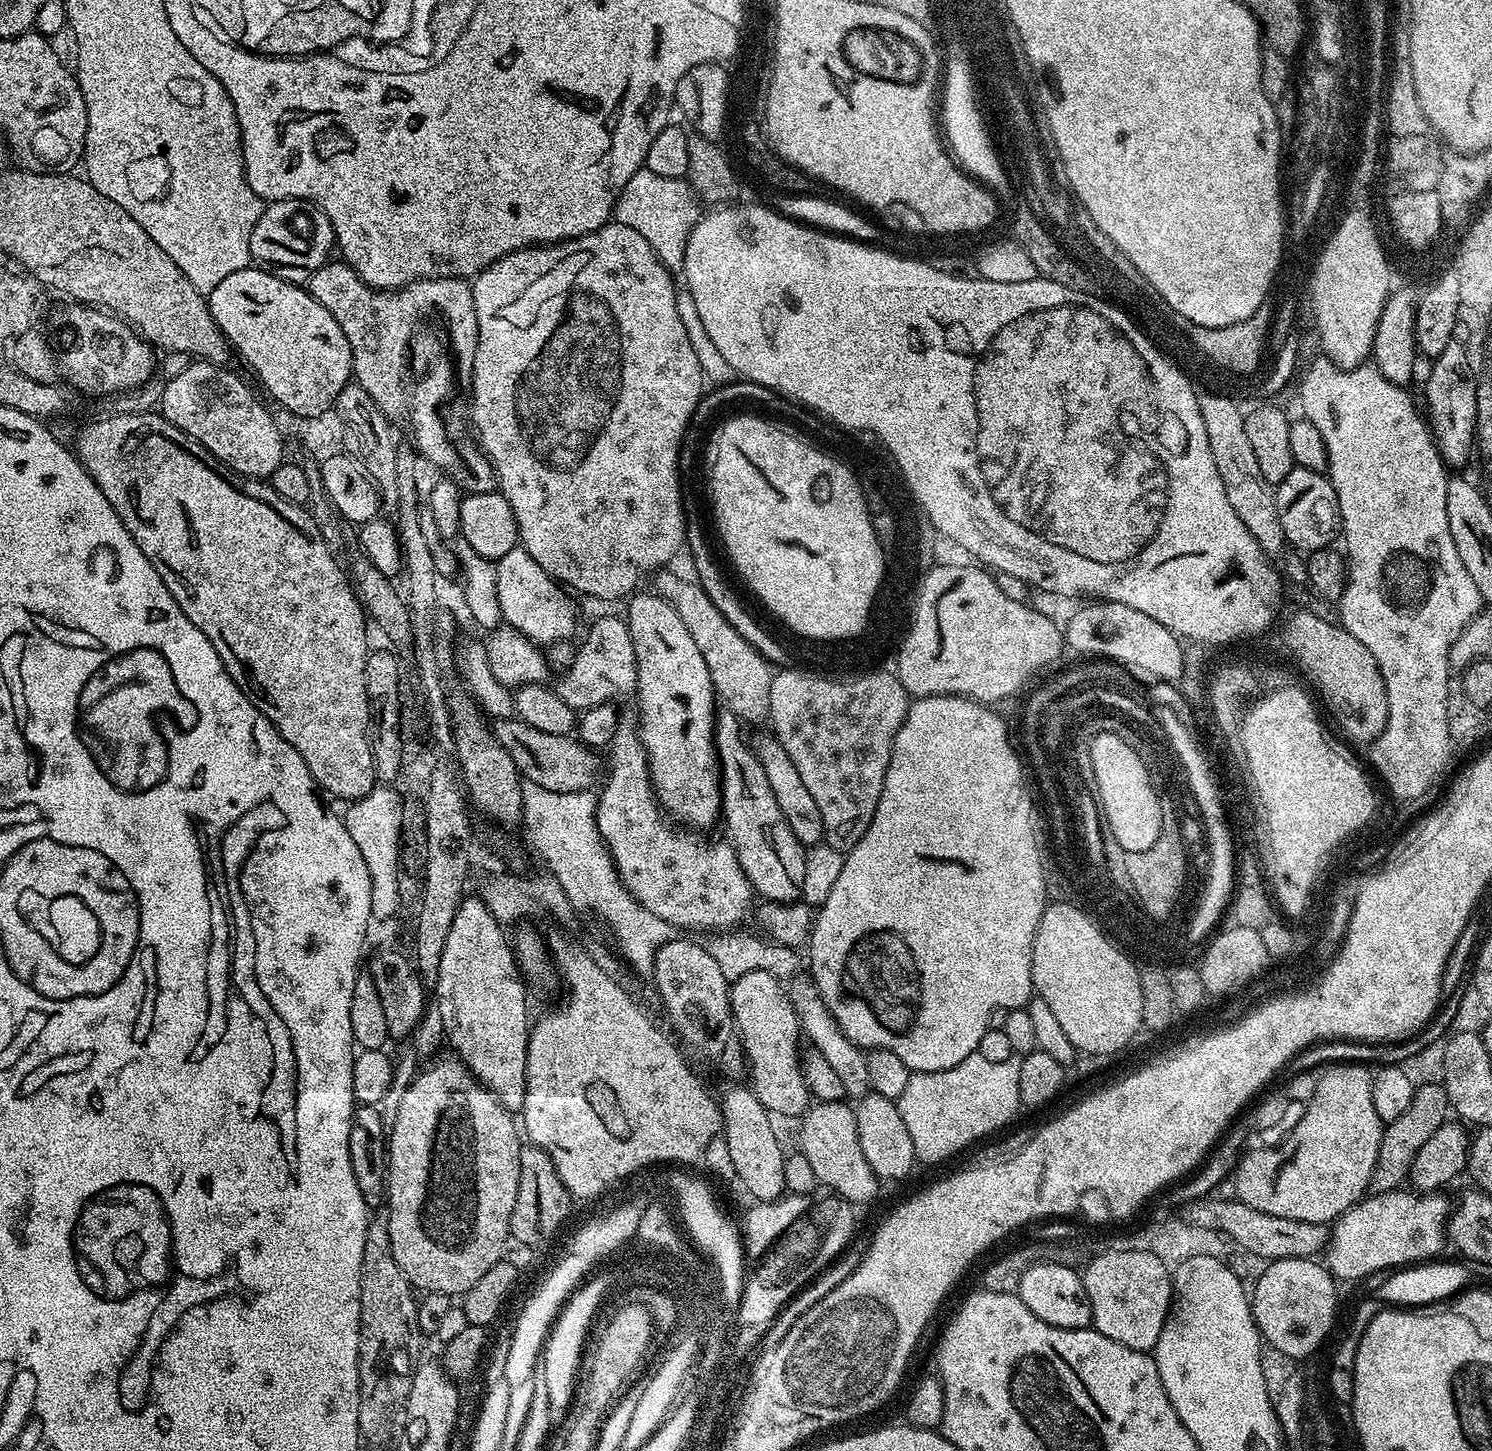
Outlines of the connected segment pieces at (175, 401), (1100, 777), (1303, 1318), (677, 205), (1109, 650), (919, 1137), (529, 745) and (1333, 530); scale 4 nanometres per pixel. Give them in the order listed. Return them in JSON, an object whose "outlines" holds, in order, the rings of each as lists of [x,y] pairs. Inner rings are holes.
{"outlines":[[[[207,362],[185,364],[188,365],[177,376],[169,378],[168,385],[160,396],[160,415],[165,416],[174,426],[178,426],[178,430],[206,446],[206,450],[210,450],[214,458],[218,458],[239,476],[247,476],[254,480],[272,477],[274,470],[278,470],[278,466],[286,460],[284,439],[276,425],[275,415],[271,411],[268,413],[267,406],[234,373],[227,372],[227,367]]],[[[1110,730],[1097,732],[1090,746],[1090,758],[1093,759],[1102,820],[1107,831],[1112,831],[1112,836],[1116,839],[1115,847],[1124,852],[1149,850],[1159,836],[1162,810],[1159,809],[1158,798],[1155,797],[1146,766],[1138,762],[1134,750]]],[[[1286,1258],[1285,1260],[1273,1260],[1268,1268],[1256,1280],[1256,1289],[1251,1289],[1250,1303],[1252,1305],[1252,1317],[1256,1319],[1256,1329],[1259,1330],[1263,1343],[1274,1350],[1282,1350],[1296,1361],[1303,1361],[1303,1356],[1316,1352],[1320,1343],[1328,1336],[1332,1323],[1336,1320],[1336,1287],[1337,1281],[1323,1263],[1309,1258]]],[[[642,167],[636,171],[634,178],[630,178],[630,182],[626,182],[619,200],[616,201],[614,220],[615,223],[622,226],[630,226],[630,230],[638,230],[638,234],[642,234],[646,242],[650,242],[654,254],[658,254],[662,266],[666,266],[668,272],[680,274],[683,273],[686,262],[686,242],[702,215],[700,205],[702,205],[701,201],[694,195],[687,179],[662,178],[659,174],[651,172],[650,169]]],[[[1088,602],[1080,606],[1074,618],[1064,629],[1064,642],[1069,649],[1084,656],[1096,656],[1105,661],[1115,661],[1119,665],[1156,680],[1179,681],[1182,676],[1184,648],[1181,637],[1174,635],[1162,622],[1146,618],[1142,610],[1122,606],[1118,602]],[[1085,604],[1088,604],[1085,606]]],[[[977,1054],[966,1057],[958,1066],[941,1072],[912,1072],[906,1090],[895,1101],[901,1112],[906,1129],[910,1132],[919,1163],[936,1164],[943,1156],[952,1156],[967,1146],[968,1140],[980,1140],[996,1132],[1016,1111],[1021,1111],[1018,1074],[1020,1060],[1013,1058],[1006,1062],[990,1062]]],[[[519,718],[495,721],[491,729],[506,754],[510,754],[521,777],[542,786],[542,790],[582,792],[596,776],[597,753],[587,748],[575,735],[542,734],[542,730],[534,730],[534,726]]],[[[1293,466],[1290,474],[1286,474],[1284,481],[1276,488],[1276,505],[1278,506],[1278,518],[1282,522],[1285,541],[1291,547],[1293,544],[1294,547],[1301,548],[1305,554],[1319,552],[1321,548],[1329,547],[1333,543],[1331,540],[1335,536],[1337,539],[1338,533],[1341,531],[1342,521],[1338,498],[1334,494],[1332,481],[1328,479],[1324,472],[1315,472],[1314,470]]]]}

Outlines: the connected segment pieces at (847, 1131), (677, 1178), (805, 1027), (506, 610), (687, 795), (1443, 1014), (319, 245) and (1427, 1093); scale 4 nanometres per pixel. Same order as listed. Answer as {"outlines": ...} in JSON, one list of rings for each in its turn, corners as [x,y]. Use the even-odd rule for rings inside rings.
{"outlines":[[[[821,1100],[813,1103],[799,1124],[798,1150],[806,1158],[806,1162],[810,1162],[817,1181],[829,1193],[840,1196],[856,1206],[875,1198],[878,1177],[862,1152],[856,1129],[856,1109],[851,1103],[844,1100],[834,1102]]],[[[655,1165],[635,1173],[632,1178],[632,1182],[634,1182],[632,1188],[636,1193],[654,1198],[654,1200],[661,1199],[666,1190],[672,1190],[678,1196],[678,1202],[684,1208],[686,1222],[690,1224],[694,1236],[714,1256],[714,1260],[718,1264],[720,1278],[722,1278],[722,1296],[728,1298],[730,1311],[733,1314],[737,1313],[740,1309],[740,1298],[746,1275],[746,1260],[743,1256],[743,1241],[739,1227],[737,1225],[735,1227],[726,1214],[718,1216],[714,1212],[716,1198],[708,1198],[704,1192],[700,1192],[698,1183],[702,1178],[687,1172],[689,1172],[687,1169],[677,1165]]],[[[797,975],[791,981],[791,984],[790,999],[792,1005],[796,1007],[796,1017],[800,1023],[803,1039],[811,1047],[816,1048],[818,1054],[822,1054],[822,1058],[826,1058],[826,1066],[830,1066],[830,1070],[834,1070],[834,1074],[838,1074],[838,1082],[842,1082],[845,1095],[848,1095],[851,1099],[859,1100],[865,1094],[869,1093],[871,1086],[869,1071],[866,1070],[867,1058],[865,1049],[857,1048],[855,1044],[852,1044],[842,1034],[840,1028],[834,1022],[830,1010],[822,1002],[822,998],[818,994],[816,984],[813,982],[811,975]]],[[[515,546],[509,552],[499,553],[495,565],[498,578],[498,606],[502,608],[500,618],[507,627],[518,630],[537,646],[556,644],[559,640],[568,640],[575,634],[576,608],[572,605],[573,597],[553,580],[550,574],[546,574],[546,570],[542,570],[542,566],[538,566],[538,562],[534,562],[534,558],[530,558],[530,554],[526,554],[524,548]]],[[[637,591],[627,604],[626,623],[630,630],[630,642],[634,642],[636,659],[634,701],[636,700],[636,708],[640,711],[638,731],[648,755],[648,773],[652,779],[652,791],[656,793],[656,803],[677,825],[687,826],[692,830],[705,830],[716,819],[721,819],[722,789],[720,757],[716,754],[714,742],[718,701],[712,690],[702,650],[698,650],[694,638],[690,638],[690,630],[686,630],[686,622],[678,618],[678,610],[674,610],[674,606],[670,606],[666,598],[656,595],[655,591]]],[[[1460,983],[1443,997],[1442,1003],[1435,1016],[1428,1021],[1419,1031],[1413,1032],[1402,1040],[1393,1040],[1391,1043],[1357,1043],[1355,1040],[1325,1040],[1312,1047],[1299,1052],[1294,1059],[1287,1064],[1287,1071],[1292,1074],[1309,1071],[1324,1064],[1362,1064],[1365,1066],[1383,1066],[1385,1064],[1407,1065],[1407,1060],[1420,1056],[1431,1044],[1436,1044],[1445,1039],[1453,1031],[1452,1023],[1460,1012],[1460,1003],[1463,1002],[1465,985]]],[[[277,200],[269,203],[250,234],[252,264],[296,285],[307,282],[314,274],[314,270],[318,270],[326,263],[329,259],[328,251],[333,251],[333,248],[332,223],[329,222],[328,215],[307,200]]],[[[1443,1083],[1420,1084],[1416,1089],[1410,1107],[1405,1110],[1394,1122],[1384,1124],[1380,1133],[1380,1149],[1376,1165],[1372,1171],[1372,1177],[1368,1183],[1368,1192],[1394,1192],[1405,1183],[1410,1174],[1410,1166],[1414,1166],[1414,1158],[1418,1150],[1422,1150],[1423,1144],[1434,1135],[1434,1130],[1442,1126],[1450,1116],[1448,1095]]]]}

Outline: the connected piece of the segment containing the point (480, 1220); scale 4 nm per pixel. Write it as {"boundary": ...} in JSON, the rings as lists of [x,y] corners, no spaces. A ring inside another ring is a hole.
{"boundary":[[[451,1058],[452,1060],[436,1060],[429,1068],[421,1067],[412,1077],[412,1085],[399,1097],[400,1105],[396,1108],[396,1121],[391,1121],[390,1131],[386,1136],[386,1143],[388,1145],[388,1178],[386,1181],[386,1205],[388,1204],[388,1212],[386,1211],[386,1219],[388,1222],[388,1229],[390,1230],[390,1246],[394,1250],[394,1262],[398,1262],[398,1270],[402,1270],[402,1274],[407,1278],[409,1284],[413,1289],[419,1290],[421,1293],[425,1292],[441,1292],[447,1296],[456,1298],[461,1294],[470,1290],[470,1286],[474,1286],[474,1282],[478,1282],[478,1278],[482,1278],[482,1274],[486,1274],[486,1270],[490,1270],[490,1266],[494,1266],[499,1260],[505,1259],[506,1252],[504,1247],[510,1244],[510,1233],[508,1227],[510,1226],[510,1214],[514,1210],[514,1198],[518,1198],[518,1174],[520,1173],[520,1150],[522,1147],[522,1136],[518,1131],[518,1124],[512,1121],[513,1113],[505,1108],[500,1103],[500,1099],[494,1095],[490,1089],[485,1088],[475,1076],[472,1075],[471,1070],[458,1058]]]}

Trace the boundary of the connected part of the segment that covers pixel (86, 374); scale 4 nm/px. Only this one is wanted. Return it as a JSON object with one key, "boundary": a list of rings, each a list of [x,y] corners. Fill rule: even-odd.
{"boundary":[[[77,303],[68,307],[72,308],[64,312],[65,328],[60,332],[60,344],[64,347],[64,353],[59,353],[58,365],[63,379],[77,393],[80,391],[88,396],[108,396],[111,392],[124,392],[127,388],[136,388],[151,378],[152,367],[156,364],[155,354],[157,355],[153,345],[141,339],[123,320],[99,308]]]}

